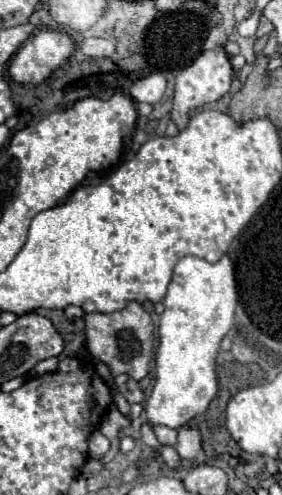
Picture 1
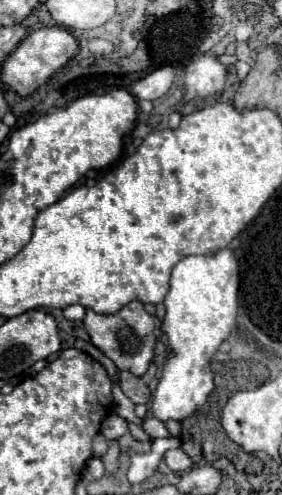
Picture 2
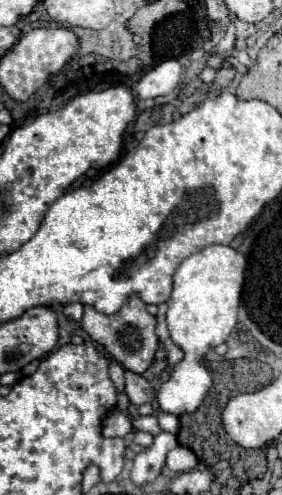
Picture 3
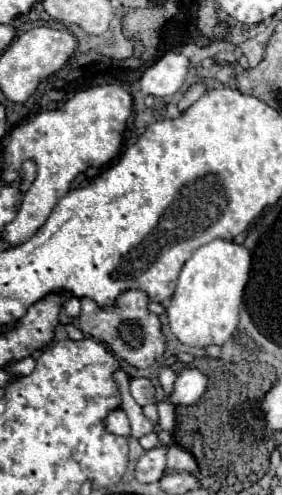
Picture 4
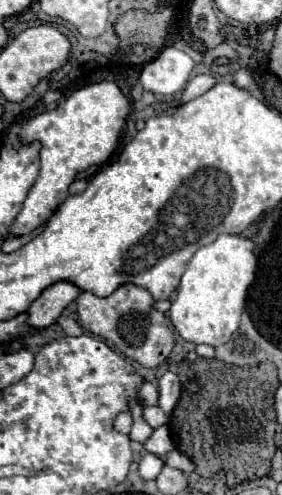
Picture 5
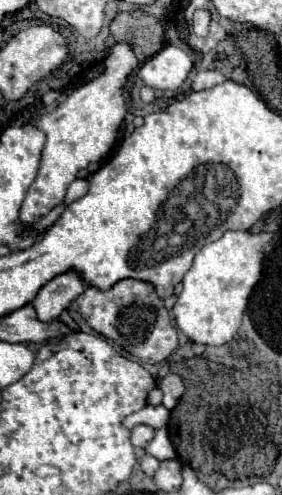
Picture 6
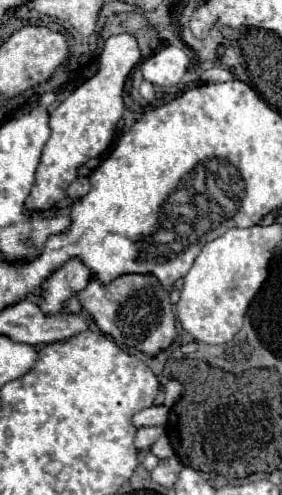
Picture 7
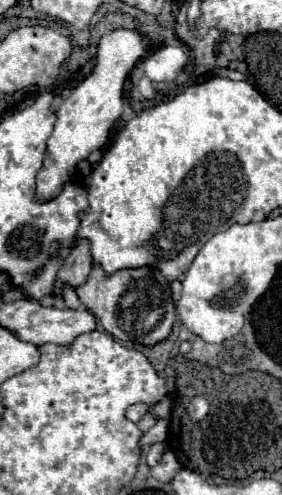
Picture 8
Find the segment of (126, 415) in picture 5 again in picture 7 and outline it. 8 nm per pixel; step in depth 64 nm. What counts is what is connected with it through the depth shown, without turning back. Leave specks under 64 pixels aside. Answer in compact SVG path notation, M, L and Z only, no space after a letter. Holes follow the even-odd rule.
M148 406L132 416L132 424L136 428L142 426L164 426L168 422L168 408L166 406Z

